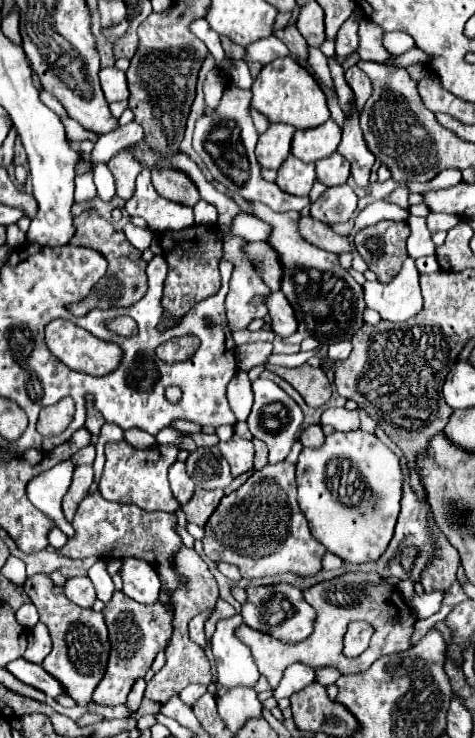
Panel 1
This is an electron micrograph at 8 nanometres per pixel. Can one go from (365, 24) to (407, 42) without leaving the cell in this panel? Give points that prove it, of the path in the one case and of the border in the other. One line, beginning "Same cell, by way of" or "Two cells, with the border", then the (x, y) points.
Two cells, with the border (385, 32), (383, 40), (384, 47), (390, 53), (393, 53), (397, 56)

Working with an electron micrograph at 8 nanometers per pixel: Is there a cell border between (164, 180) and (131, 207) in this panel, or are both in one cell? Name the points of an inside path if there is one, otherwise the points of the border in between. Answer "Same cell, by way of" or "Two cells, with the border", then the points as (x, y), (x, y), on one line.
Two cells, with the border (152, 181), (160, 195), (163, 195), (170, 201), (175, 201), (192, 208)

